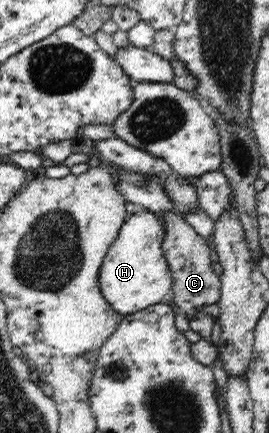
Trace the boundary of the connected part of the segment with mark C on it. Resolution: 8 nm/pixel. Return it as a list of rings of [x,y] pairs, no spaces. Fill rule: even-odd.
[[[171,212],[159,213],[166,223],[163,254],[166,257],[173,276],[173,285],[169,298],[177,305],[179,311],[187,317],[201,315],[201,310],[207,305],[218,305],[221,291],[220,275],[215,274],[211,265],[211,249],[207,239],[203,238],[196,229],[182,217]]]

